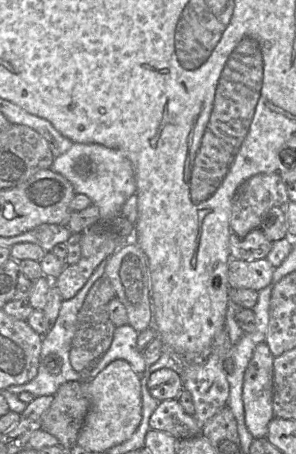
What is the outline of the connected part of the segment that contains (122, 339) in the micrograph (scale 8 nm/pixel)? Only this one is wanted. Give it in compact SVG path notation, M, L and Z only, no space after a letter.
M130 325L116 327L109 350L96 360L96 365L90 372L90 378L93 380L105 369L112 361L126 360L137 374L142 374L147 369L143 351L137 348L137 332Z

